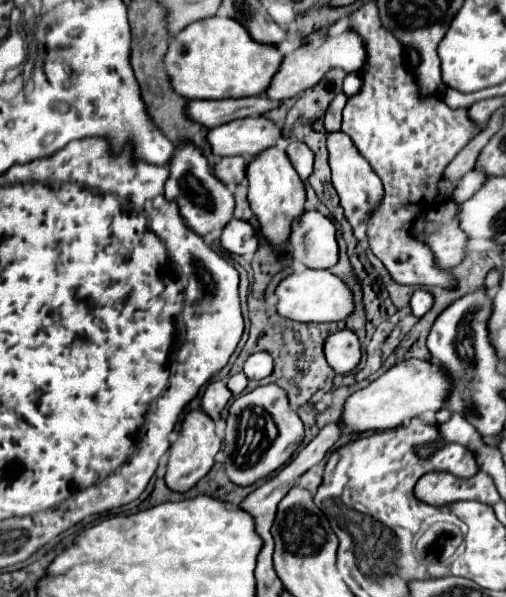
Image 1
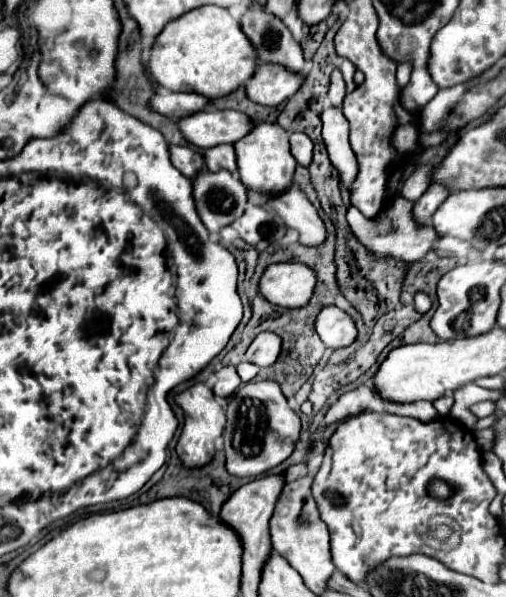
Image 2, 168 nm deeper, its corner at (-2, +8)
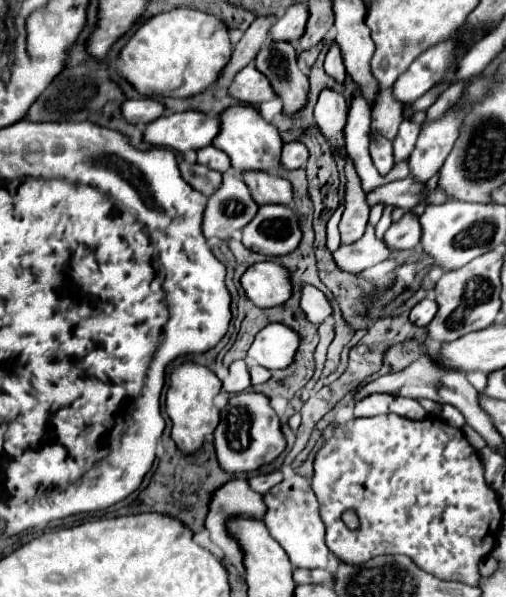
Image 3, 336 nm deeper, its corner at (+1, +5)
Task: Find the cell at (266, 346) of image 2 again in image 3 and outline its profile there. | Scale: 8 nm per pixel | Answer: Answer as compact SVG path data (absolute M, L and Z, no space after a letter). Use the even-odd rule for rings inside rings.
M271 323L257 333L247 355L269 371L285 369L289 367L297 345L299 335L295 335L295 331L283 327L281 323Z

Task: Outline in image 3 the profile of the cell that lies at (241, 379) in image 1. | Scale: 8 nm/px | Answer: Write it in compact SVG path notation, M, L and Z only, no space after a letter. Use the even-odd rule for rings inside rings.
M247 361L247 365L249 365L249 375L251 375L251 385L265 383L271 377L271 373L265 367L259 367L255 361Z

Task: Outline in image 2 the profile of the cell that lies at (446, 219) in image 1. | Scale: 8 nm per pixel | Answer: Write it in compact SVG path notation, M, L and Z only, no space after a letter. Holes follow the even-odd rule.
M402 196L388 202L386 208L372 220L364 218L354 206L350 206L348 212L346 212L346 222L348 222L354 238L362 246L366 246L366 250L370 250L370 254L374 254L378 258L396 258L396 260L402 260L402 262L416 262L426 252L432 250L432 242L438 238L438 234L434 232L434 228L430 224L424 228L424 226L418 226L414 222L412 202L404 200Z

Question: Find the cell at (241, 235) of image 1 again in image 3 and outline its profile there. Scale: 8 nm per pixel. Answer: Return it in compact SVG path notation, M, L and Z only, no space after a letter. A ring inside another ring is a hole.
M263 205L243 227L243 245L263 255L287 255L299 241L301 231L295 209L279 205Z

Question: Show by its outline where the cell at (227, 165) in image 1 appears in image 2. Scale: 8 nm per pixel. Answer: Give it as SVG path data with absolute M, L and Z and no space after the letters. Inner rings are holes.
M222 144L222 146L214 146L210 150L204 152L204 160L210 172L218 172L218 170L228 170L228 172L236 172L236 154L234 148L230 144Z

